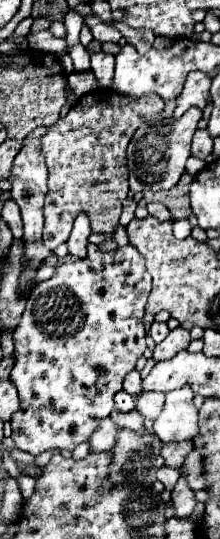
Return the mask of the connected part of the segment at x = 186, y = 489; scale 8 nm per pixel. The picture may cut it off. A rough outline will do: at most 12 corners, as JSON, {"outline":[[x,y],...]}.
{"outline":[[180,476],[172,490],[178,518],[188,518],[196,506],[194,492]]}

